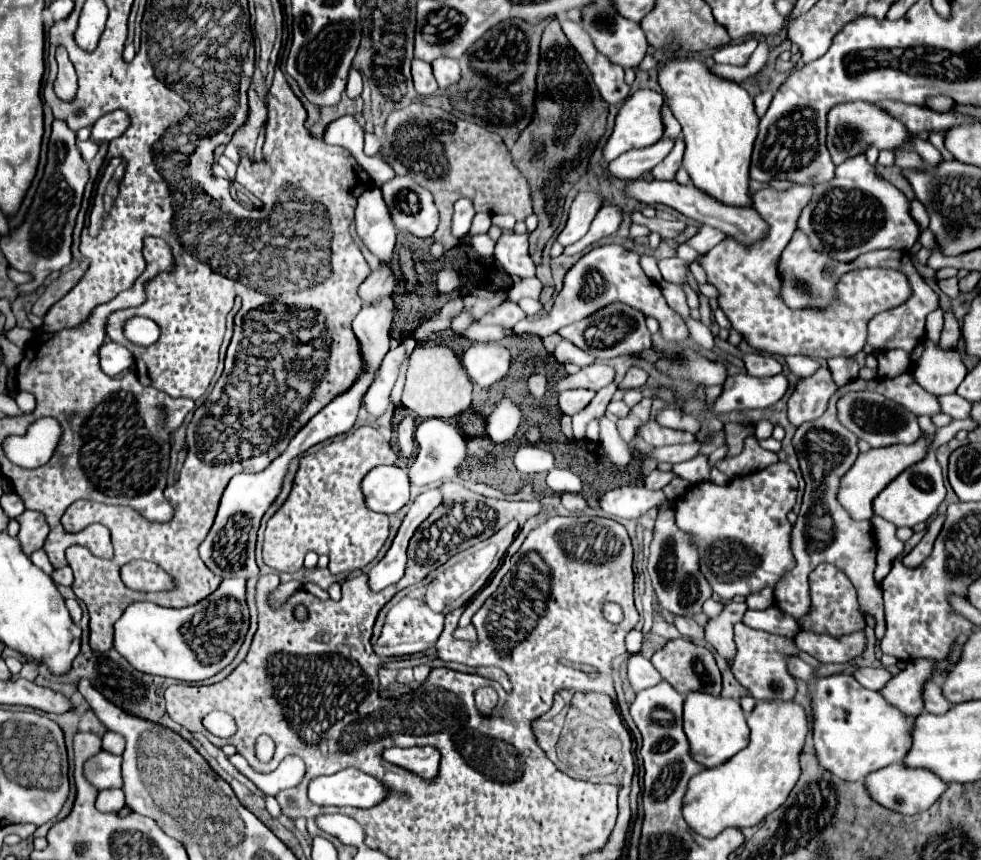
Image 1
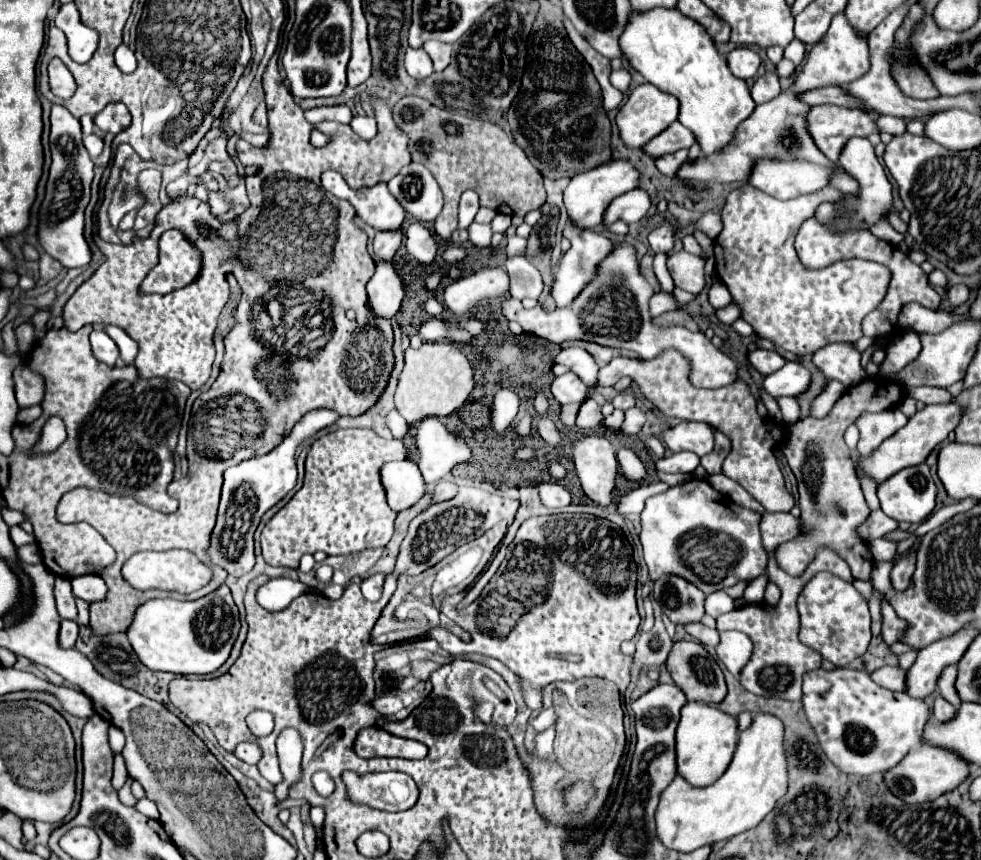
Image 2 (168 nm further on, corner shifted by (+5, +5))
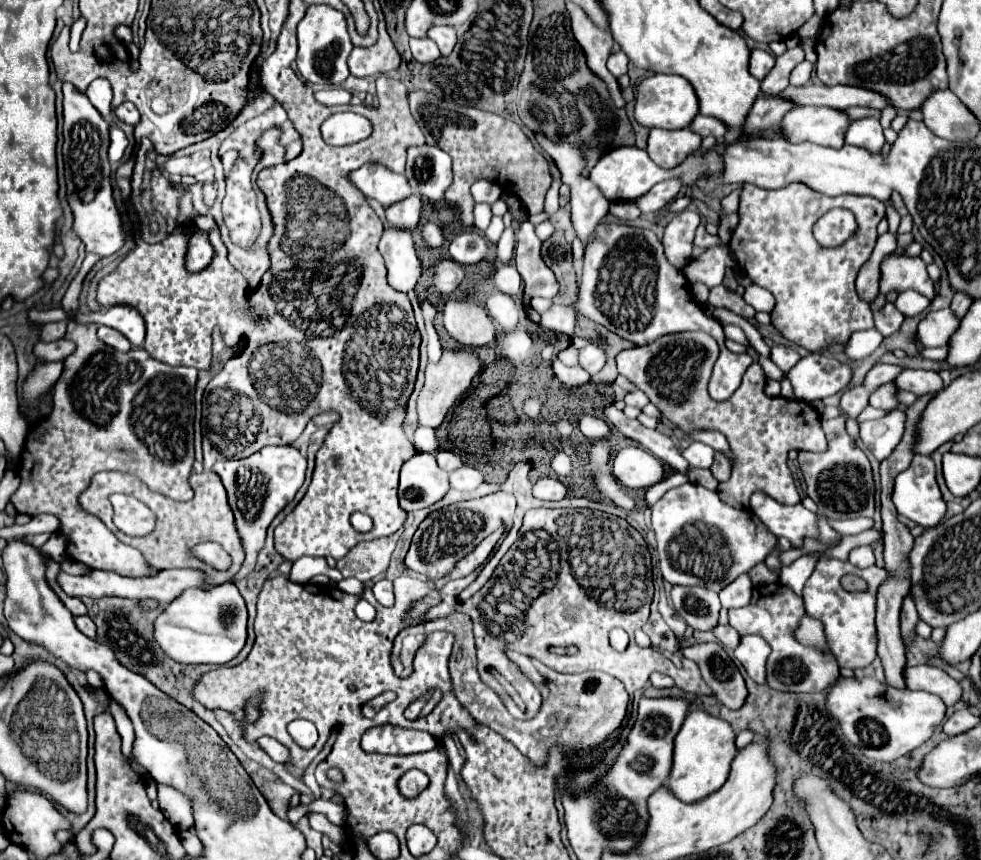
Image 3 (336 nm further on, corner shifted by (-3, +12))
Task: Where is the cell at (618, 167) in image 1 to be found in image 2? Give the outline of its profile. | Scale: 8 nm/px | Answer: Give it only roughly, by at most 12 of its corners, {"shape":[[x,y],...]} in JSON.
{"shape":[[675,122],[641,146],[649,158],[691,148],[695,136]]}

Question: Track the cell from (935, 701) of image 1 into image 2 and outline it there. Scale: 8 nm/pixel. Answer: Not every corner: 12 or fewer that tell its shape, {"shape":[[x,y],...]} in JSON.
{"shape":[[935,696],[933,718],[943,722],[955,714],[953,704]]}

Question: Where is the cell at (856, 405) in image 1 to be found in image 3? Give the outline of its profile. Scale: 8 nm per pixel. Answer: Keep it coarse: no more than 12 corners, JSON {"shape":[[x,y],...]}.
{"shape":[[905,413],[861,423],[861,441],[883,461],[903,437]]}

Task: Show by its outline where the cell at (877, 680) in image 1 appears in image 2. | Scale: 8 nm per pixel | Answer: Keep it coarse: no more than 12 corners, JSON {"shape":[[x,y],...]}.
{"shape":[[893,666],[869,674],[889,690],[905,690],[905,670]]}

